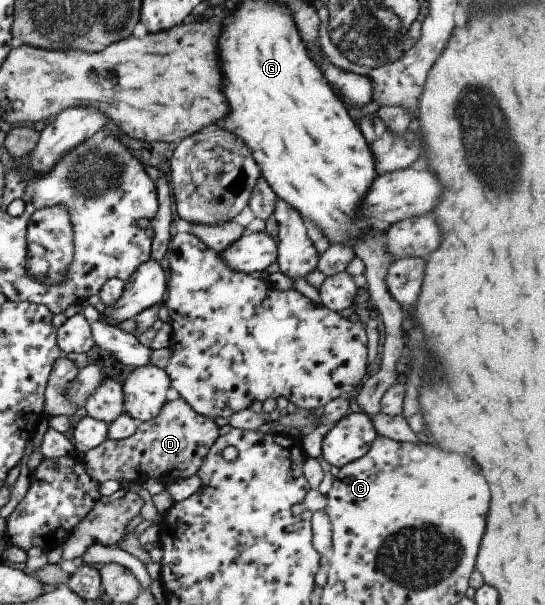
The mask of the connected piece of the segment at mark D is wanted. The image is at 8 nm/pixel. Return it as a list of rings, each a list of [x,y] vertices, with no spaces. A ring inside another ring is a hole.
[[[178,398],[175,401],[166,402],[155,418],[141,422],[130,437],[123,440],[107,439],[97,448],[88,450],[82,455],[81,463],[87,476],[97,484],[107,480],[141,484],[147,479],[154,479],[166,487],[176,480],[192,477],[197,472],[212,441],[218,437],[216,429],[213,420],[197,414],[182,398]]]

